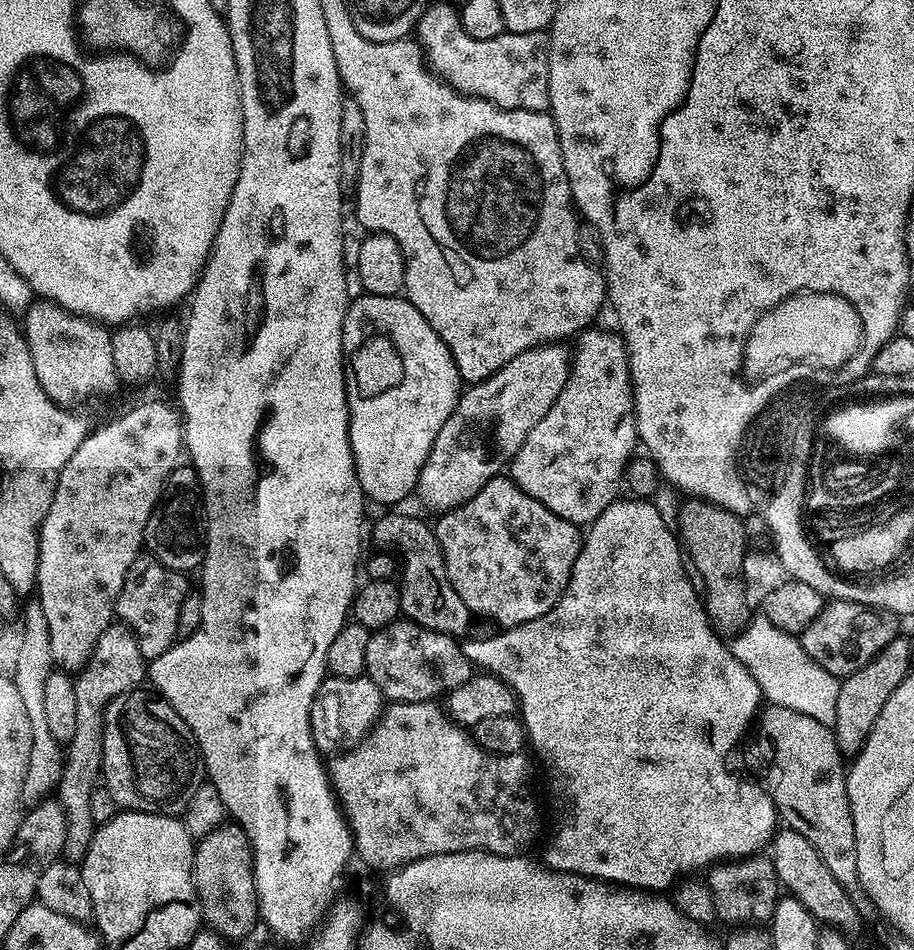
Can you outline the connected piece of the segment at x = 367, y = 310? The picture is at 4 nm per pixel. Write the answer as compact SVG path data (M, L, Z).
M362 295L357 300L351 301L346 310L346 318L342 326L342 346L344 347L344 379L348 386L348 433L350 434L350 446L352 456L356 459L356 473L358 482L362 486L365 497L376 504L400 504L408 495L416 492L416 484L420 481L420 471L434 446L434 438L438 438L438 430L446 423L446 418L454 414L456 404L462 395L462 381L460 371L442 338L434 334L434 326L418 314L418 310L403 295L398 296L370 296Z

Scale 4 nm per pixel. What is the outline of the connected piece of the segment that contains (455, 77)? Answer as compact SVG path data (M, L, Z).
M432 2L414 32L432 71L457 91L489 100L500 108L548 112L547 31L518 34L506 30L494 38L470 38L460 26L460 13L455 7Z

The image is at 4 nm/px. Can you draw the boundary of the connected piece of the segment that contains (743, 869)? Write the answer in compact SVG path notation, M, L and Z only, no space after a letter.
M757 854L739 862L722 862L713 867L707 876L706 883L714 898L716 919L721 925L764 926L771 921L776 901L782 895L782 885L771 855Z

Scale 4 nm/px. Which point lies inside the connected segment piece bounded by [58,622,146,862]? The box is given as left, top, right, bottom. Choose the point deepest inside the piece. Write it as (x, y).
(116, 665)

